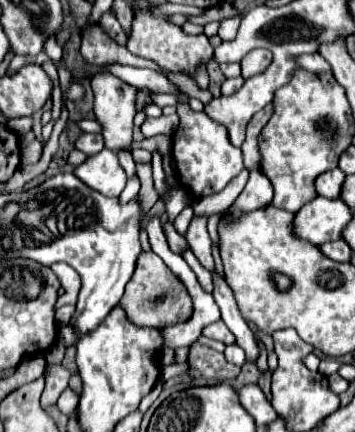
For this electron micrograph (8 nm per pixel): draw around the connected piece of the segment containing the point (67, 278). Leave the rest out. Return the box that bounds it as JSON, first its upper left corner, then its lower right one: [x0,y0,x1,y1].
[52,263,80,309]

